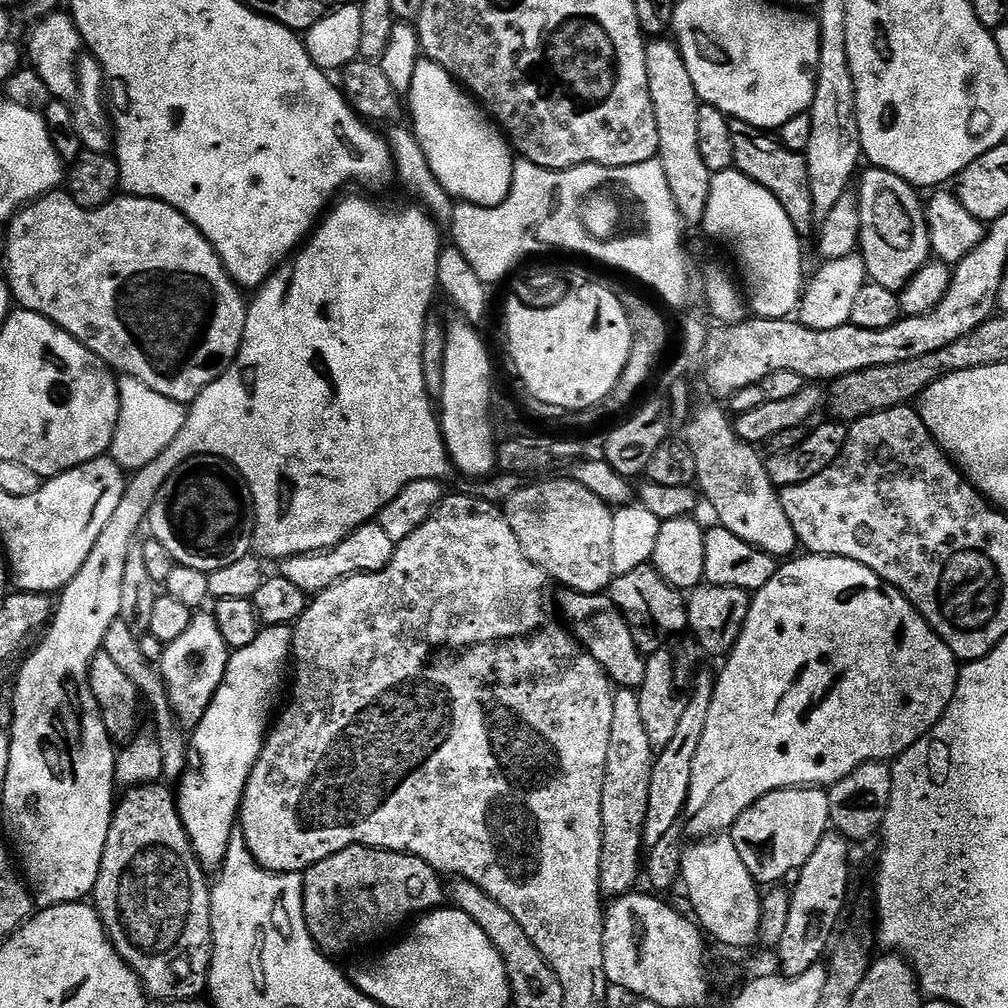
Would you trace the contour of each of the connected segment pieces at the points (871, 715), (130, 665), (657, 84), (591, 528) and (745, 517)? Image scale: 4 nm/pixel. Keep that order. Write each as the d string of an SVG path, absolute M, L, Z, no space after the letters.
M803 555L781 563L774 578L770 578L770 582L766 582L766 586L762 586L762 590L752 596L752 605L742 626L742 634L723 661L724 669L715 677L713 700L710 702L706 728L694 757L688 801L685 802L682 815L689 837L707 838L727 833L740 815L768 792L776 792L779 788L831 786L846 778L846 774L850 774L858 766L872 760L895 761L896 757L914 746L914 742L921 740L940 721L946 706L950 706L954 698L958 675L956 655L946 646L946 642L942 642L942 638L938 638L938 634L897 588L890 587L882 578L878 578L878 574L874 574L874 570L850 558Z
M119 619L115 620L110 628L106 630L102 651L110 654L112 661L122 669L122 674L126 674L126 678L130 678L130 682L134 682L134 686L140 692L143 703L152 707L152 716L156 719L156 725L154 725L156 739L160 741L162 746L163 779L165 781L172 780L168 782L179 781L189 767L190 740L186 735L185 729L181 728L180 723L176 720L174 710L170 706L168 692L164 689L164 677L160 675L159 667L148 663L140 649L140 637L134 635L130 630L130 626L126 626L126 622L122 622Z
M649 39L644 53L654 118L658 122L658 159L662 170L666 170L666 182L670 182L670 194L681 221L688 226L699 225L706 214L710 182L714 175L706 170L706 162L702 162L702 154L698 151L698 110L702 101L694 90L694 82L690 82L690 70L686 70L680 49L671 39Z
M540 478L535 482L525 483L524 488L514 493L508 503L503 505L504 514L510 522L510 530L514 530L514 538L518 538L518 546L522 546L526 558L530 558L530 562L534 562L534 566L542 569L555 583L557 580L565 589L585 592L591 596L603 593L616 576L613 557L613 509L574 479L548 479L552 478Z
M704 404L694 412L687 417L688 425L682 436L698 465L696 484L699 495L703 499L705 496L709 506L716 511L719 527L730 530L730 534L738 534L742 542L766 554L777 558L791 557L797 551L798 541L794 526L790 526L790 518L786 518L786 510L782 510L780 493L768 477L765 457L760 457L753 445L737 438L729 413L724 413L718 405Z

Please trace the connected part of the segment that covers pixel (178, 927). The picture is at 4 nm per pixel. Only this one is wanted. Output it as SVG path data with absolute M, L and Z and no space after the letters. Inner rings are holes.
M163 783L146 784L139 788L127 789L119 797L115 805L112 821L110 822L110 834L106 838L106 846L102 854L102 866L98 870L98 882L94 893L94 907L104 923L104 929L108 931L108 938L112 942L112 948L126 963L132 967L140 983L144 985L145 993L152 996L157 1002L166 1000L194 1000L203 997L208 990L208 971L212 965L212 894L210 880L207 880L206 869L200 864L199 858L194 854L190 838L184 829L184 823L180 817L180 809L176 806L176 797L173 789Z

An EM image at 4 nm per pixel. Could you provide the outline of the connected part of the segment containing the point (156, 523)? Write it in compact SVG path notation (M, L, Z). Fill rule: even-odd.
M195 456L166 478L162 490L158 490L158 498L154 498L154 506L148 511L147 527L152 527L151 539L162 542L179 567L210 573L222 570L222 566L231 566L238 558L249 555L253 551L252 530L254 513L252 496L240 473L217 456Z

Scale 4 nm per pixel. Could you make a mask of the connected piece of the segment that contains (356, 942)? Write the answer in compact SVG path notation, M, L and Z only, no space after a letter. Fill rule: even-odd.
M355 844L330 858L322 858L302 873L304 878L304 917L306 926L314 938L317 948L329 958L356 952L363 944L372 944L387 932L400 928L404 923L415 921L425 912L435 912L446 900L446 884L441 873L431 868L422 858L408 852L391 852L385 848L367 848Z

